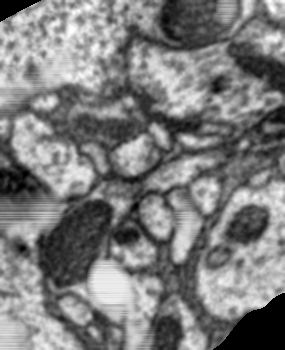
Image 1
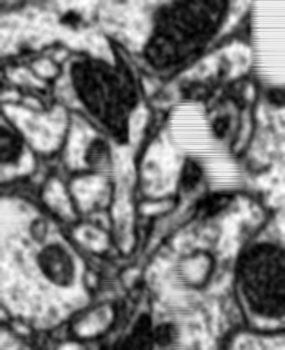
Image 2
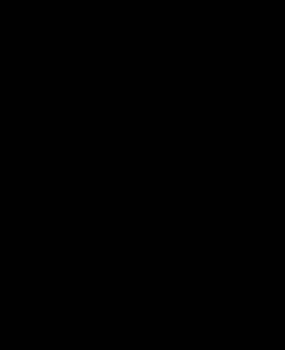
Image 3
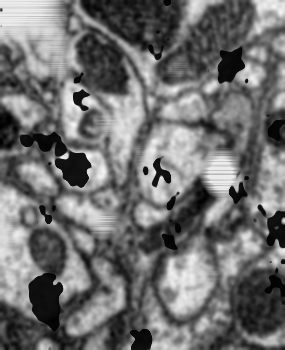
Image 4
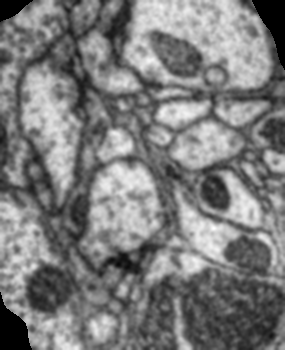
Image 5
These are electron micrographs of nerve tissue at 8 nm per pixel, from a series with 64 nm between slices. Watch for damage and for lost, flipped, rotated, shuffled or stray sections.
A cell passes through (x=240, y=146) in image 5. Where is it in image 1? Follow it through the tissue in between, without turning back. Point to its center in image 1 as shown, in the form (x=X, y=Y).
(x=157, y=217)

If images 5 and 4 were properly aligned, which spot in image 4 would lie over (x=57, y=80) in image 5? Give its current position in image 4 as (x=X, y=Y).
(x=162, y=301)

